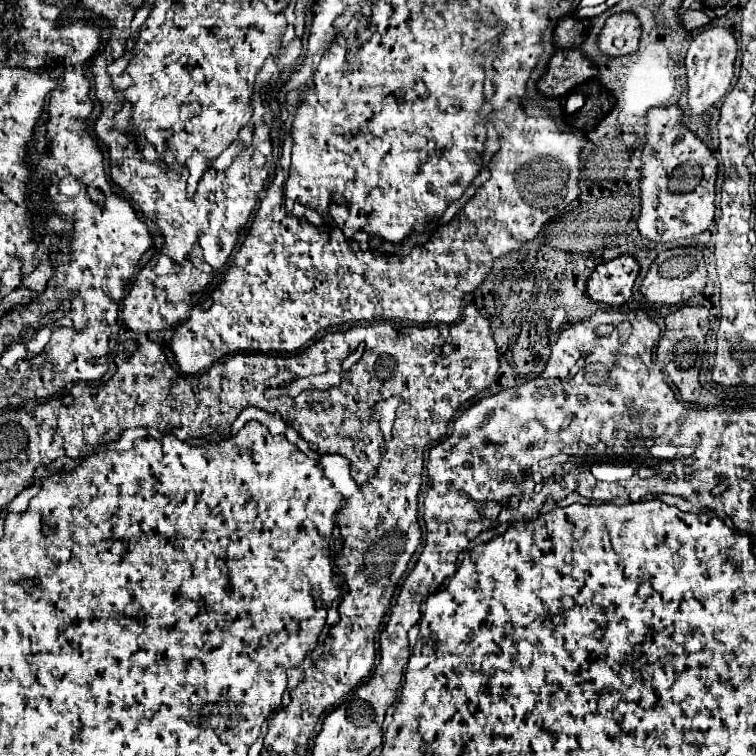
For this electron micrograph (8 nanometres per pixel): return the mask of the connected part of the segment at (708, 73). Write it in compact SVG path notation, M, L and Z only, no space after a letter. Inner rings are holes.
M707 28L691 40L691 46L689 46L687 58L685 58L691 116L701 116L715 102L723 100L723 96L727 94L727 90L731 86L735 56L737 56L737 42L735 42L733 34L725 28Z

